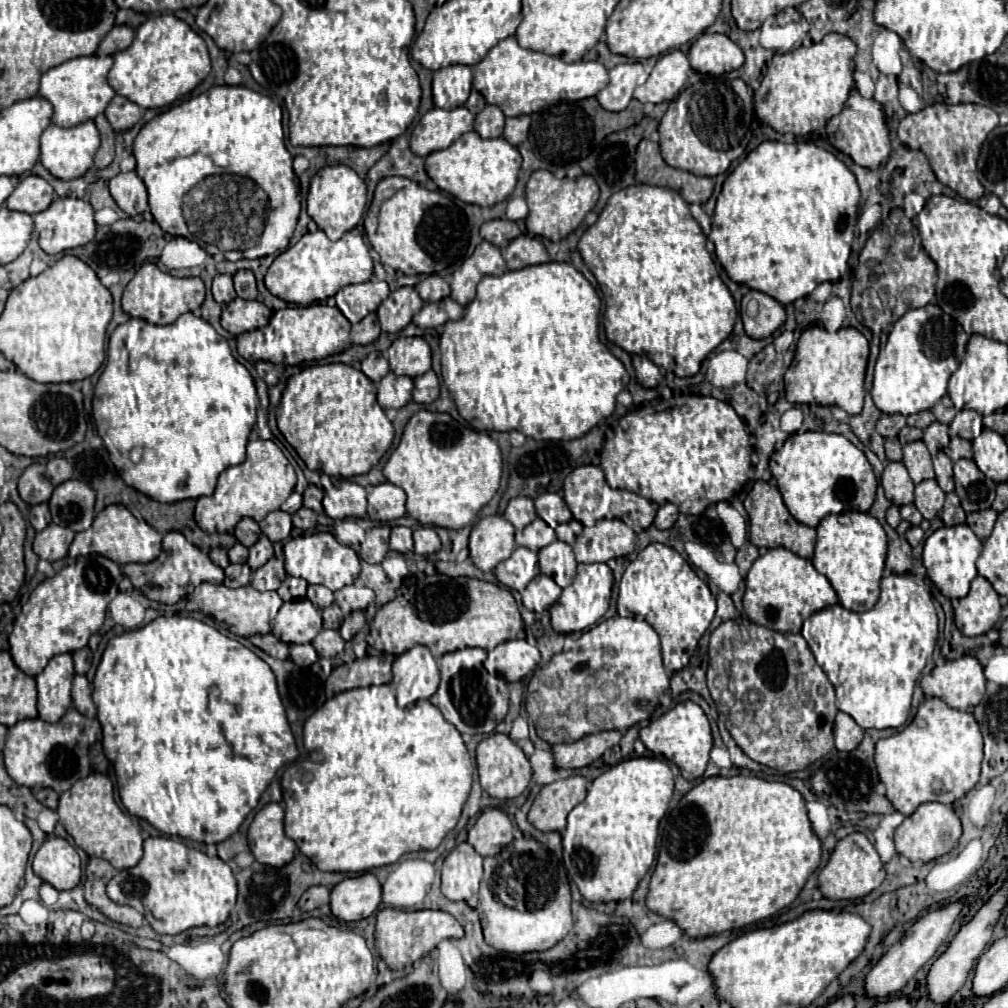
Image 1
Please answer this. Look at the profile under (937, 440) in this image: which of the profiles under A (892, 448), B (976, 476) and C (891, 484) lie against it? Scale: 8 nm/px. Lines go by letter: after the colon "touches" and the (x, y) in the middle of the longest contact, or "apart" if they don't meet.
A: apart
B: apart
C: apart

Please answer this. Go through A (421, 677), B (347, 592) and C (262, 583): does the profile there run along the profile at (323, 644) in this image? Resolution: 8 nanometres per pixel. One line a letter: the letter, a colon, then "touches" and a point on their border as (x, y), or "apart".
A: apart
B: apart
C: apart

